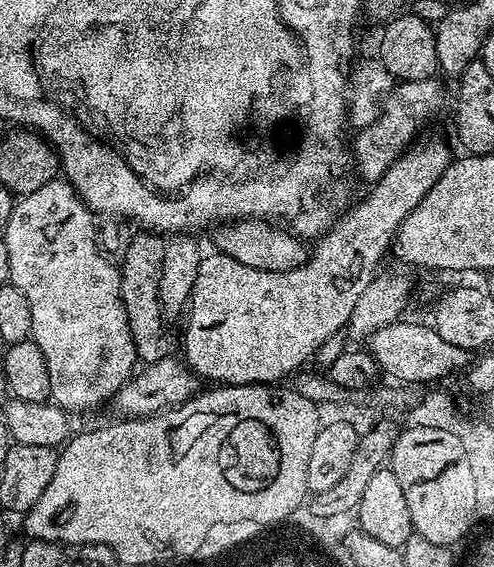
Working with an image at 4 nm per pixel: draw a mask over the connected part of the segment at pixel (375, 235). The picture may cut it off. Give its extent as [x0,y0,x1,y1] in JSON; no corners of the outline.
[180,142,452,386]

